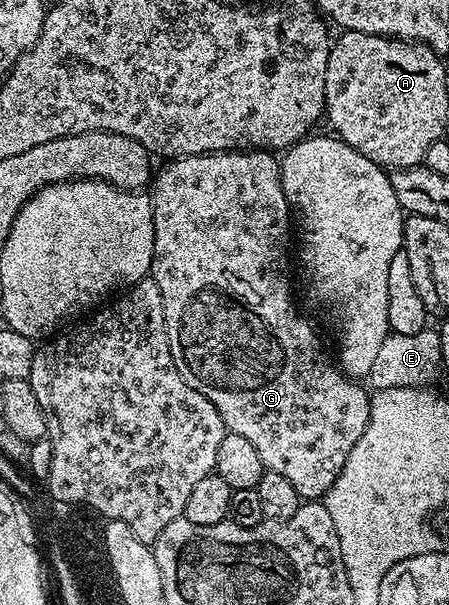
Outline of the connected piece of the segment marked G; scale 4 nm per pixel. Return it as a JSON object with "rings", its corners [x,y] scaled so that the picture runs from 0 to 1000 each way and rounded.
{"rings":[[[510,248],[506,251],[461,251],[457,258],[403,258],[385,263],[365,279],[354,279],[345,293],[347,312],[334,317],[339,352],[343,354],[343,426],[339,428],[336,461],[352,466],[352,479],[361,486],[365,524],[374,540],[374,564],[388,598],[396,605],[396,618],[441,651],[468,658],[494,691],[501,709],[521,717],[539,717],[575,744],[575,757],[584,757],[590,775],[610,783],[628,783],[664,810],[670,823],[686,830],[704,830],[728,821],[731,812],[780,747],[806,717],[820,709],[829,664],[824,648],[808,633],[773,621],[755,600],[722,577],[708,550],[695,536],[659,511],[650,498],[650,443],[641,438],[641,388],[655,383],[655,357],[628,311],[624,293],[624,264],[597,248]]]}

